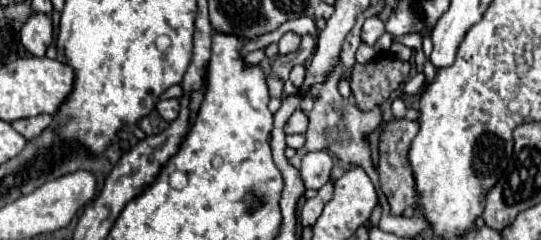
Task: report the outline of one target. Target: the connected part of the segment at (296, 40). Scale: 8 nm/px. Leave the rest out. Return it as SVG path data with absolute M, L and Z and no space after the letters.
M286 32L286 34L280 38L278 46L280 46L280 54L290 54L290 52L294 52L294 50L300 46L300 36L294 34L294 32Z

